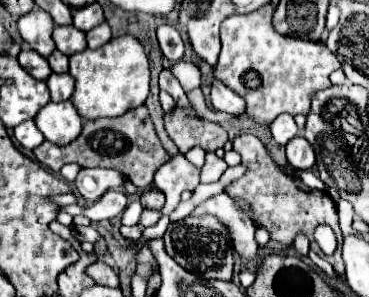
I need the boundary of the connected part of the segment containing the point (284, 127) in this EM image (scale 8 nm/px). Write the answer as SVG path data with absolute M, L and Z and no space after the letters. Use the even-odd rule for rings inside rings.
M288 113L278 115L278 117L272 121L272 125L270 125L270 133L272 133L272 137L276 139L276 143L286 145L292 137L298 135L298 127L296 127L296 123L294 123L294 117L288 115Z

